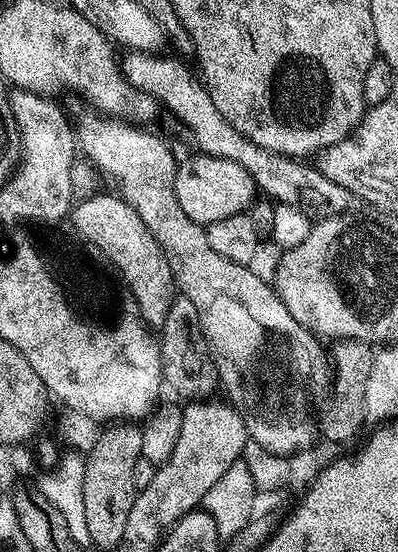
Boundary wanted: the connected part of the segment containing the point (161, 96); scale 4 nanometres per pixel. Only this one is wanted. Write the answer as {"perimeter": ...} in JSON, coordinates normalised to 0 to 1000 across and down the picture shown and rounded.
{"perimeter":[[[329,96],[307,112],[312,136],[332,156],[367,165],[402,188],[415,187],[490,243],[500,257],[497,272],[538,288],[573,288],[626,313],[643,341],[673,362],[693,370],[744,375],[784,400],[807,397],[849,397],[869,391],[887,370],[887,355],[877,342],[847,335],[847,328],[827,328],[802,312],[799,301],[754,292],[749,286],[706,277],[686,277],[636,255],[626,255],[555,205],[545,205],[545,190],[525,176],[518,156],[497,141],[480,138],[480,129],[450,107],[417,107],[410,96]]]}

